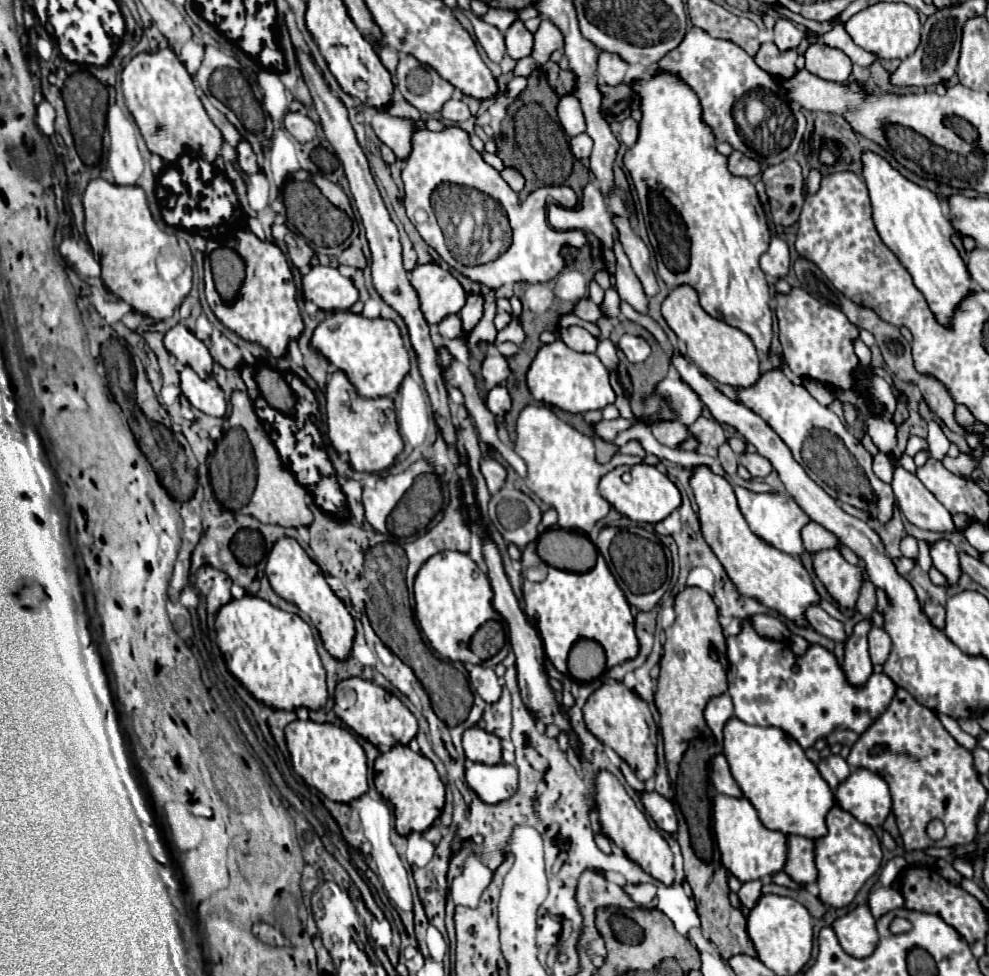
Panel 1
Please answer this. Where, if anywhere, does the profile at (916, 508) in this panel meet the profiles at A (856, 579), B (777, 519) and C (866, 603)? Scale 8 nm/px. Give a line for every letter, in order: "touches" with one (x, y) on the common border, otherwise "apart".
A: apart
B: apart
C: apart

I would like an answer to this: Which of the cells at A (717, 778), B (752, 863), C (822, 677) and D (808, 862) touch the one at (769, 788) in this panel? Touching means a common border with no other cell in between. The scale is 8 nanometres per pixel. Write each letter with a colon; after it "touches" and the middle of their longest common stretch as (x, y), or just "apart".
A: touches (731, 773)
B: touches (760, 818)
C: touches (774, 727)
D: touches (801, 835)

